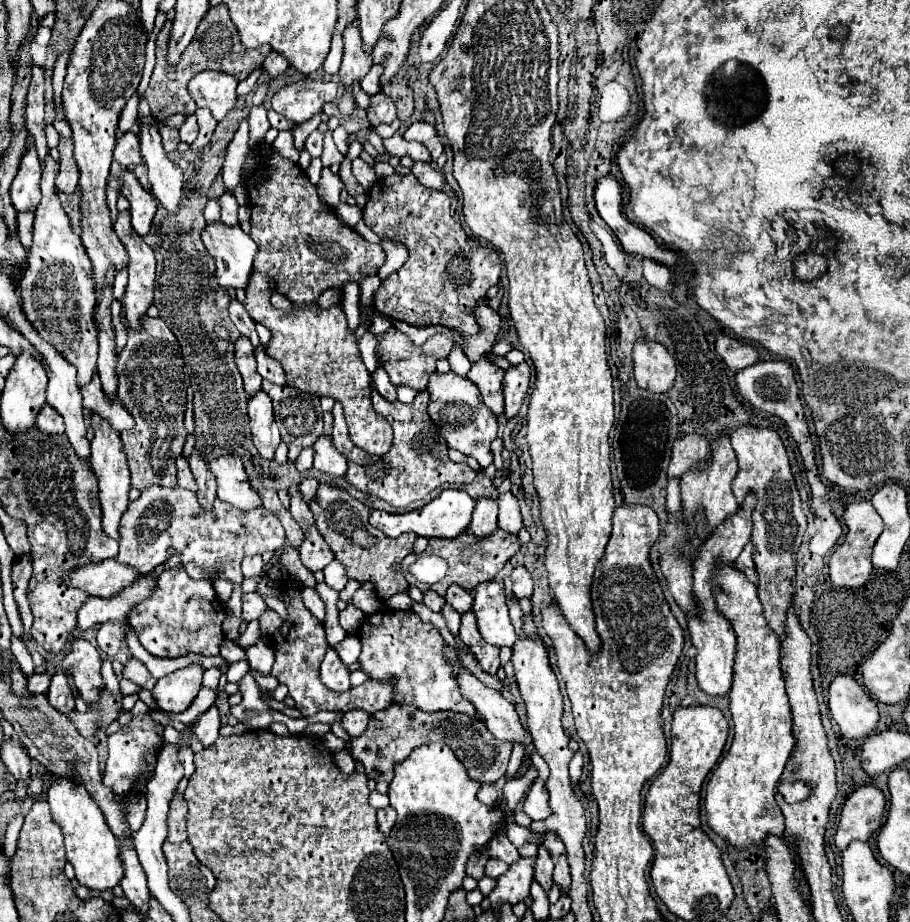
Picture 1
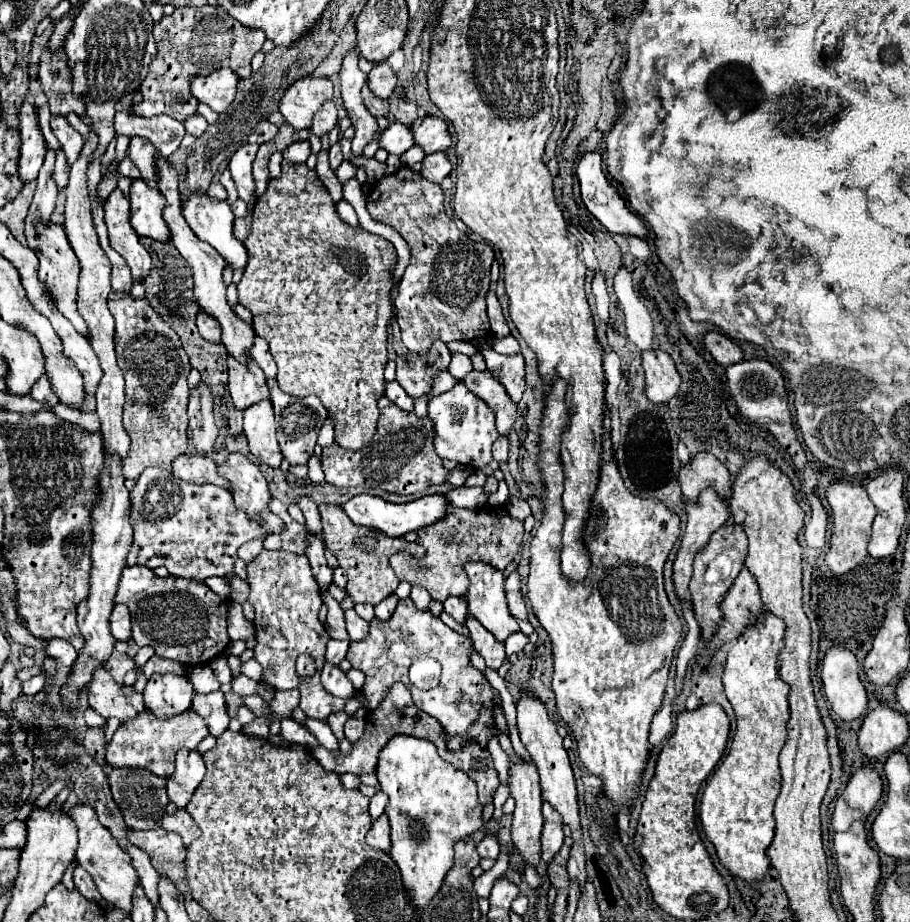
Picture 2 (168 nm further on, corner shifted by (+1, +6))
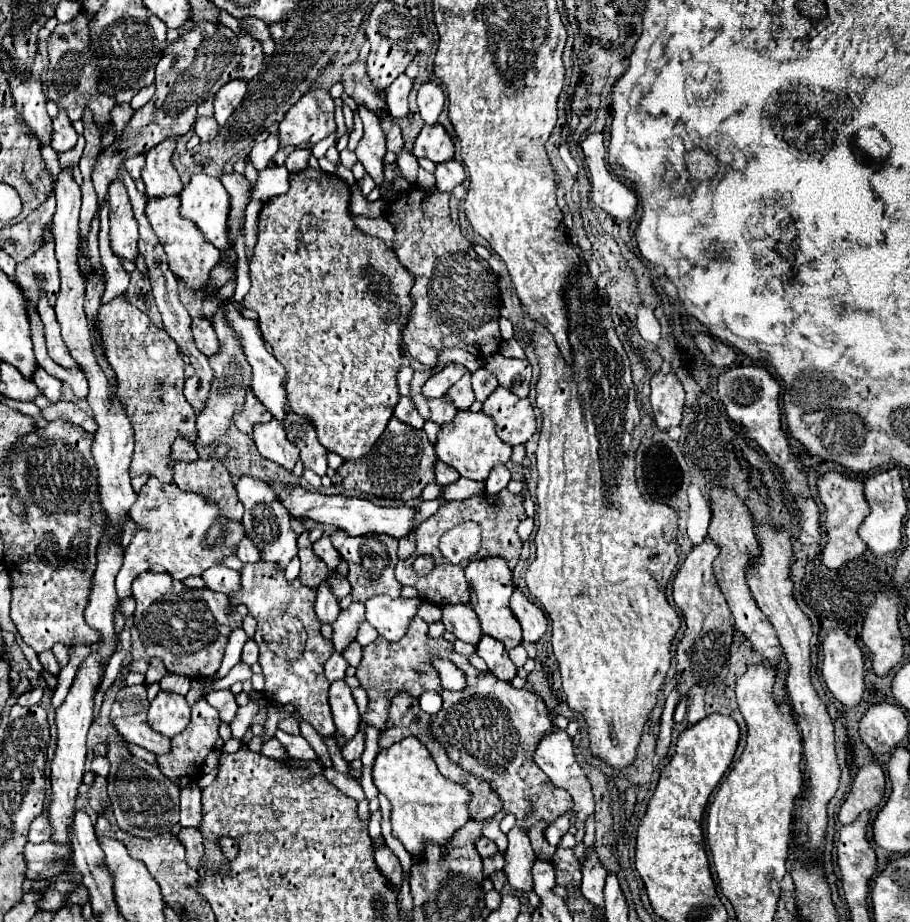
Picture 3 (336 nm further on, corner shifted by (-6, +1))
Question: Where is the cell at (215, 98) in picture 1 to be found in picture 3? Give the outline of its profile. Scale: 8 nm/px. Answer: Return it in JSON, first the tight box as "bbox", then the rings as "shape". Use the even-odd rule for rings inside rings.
{"bbox":[213,79,247,125],"shape":[[[237,79],[237,81],[229,81],[225,83],[217,93],[215,93],[215,99],[213,99],[213,105],[215,105],[215,121],[219,125],[223,125],[229,115],[235,111],[235,107],[241,103],[243,95],[247,91],[247,83]]]}

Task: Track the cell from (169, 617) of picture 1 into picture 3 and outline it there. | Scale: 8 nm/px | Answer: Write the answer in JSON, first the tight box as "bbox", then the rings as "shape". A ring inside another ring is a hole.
{"bbox":[133,571,239,679],"shape":[[[145,571],[133,581],[133,599],[137,605],[135,615],[133,615],[135,627],[141,633],[141,641],[143,641],[149,657],[163,659],[169,673],[185,675],[189,679],[205,679],[205,677],[211,677],[217,673],[217,669],[223,661],[223,651],[225,651],[229,633],[235,627],[239,627],[235,621],[235,617],[239,615],[239,611],[235,609],[237,605],[233,605],[225,593],[191,589],[191,587],[183,585],[181,581],[173,579],[169,573]]]}

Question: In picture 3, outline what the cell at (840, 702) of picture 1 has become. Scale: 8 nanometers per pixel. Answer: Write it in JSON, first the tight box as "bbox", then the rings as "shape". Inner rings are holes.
{"bbox":[821,629,865,707],"shape":[[[833,629],[823,641],[821,675],[827,689],[845,707],[857,707],[865,693],[863,653],[845,631]]]}

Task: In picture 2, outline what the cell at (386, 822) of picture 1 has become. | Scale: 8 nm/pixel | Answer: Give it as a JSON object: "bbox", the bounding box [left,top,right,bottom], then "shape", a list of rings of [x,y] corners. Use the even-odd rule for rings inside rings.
{"bbox":[366,816,390,852],"shape":[[[380,816],[378,820],[374,820],[370,832],[366,834],[366,842],[374,850],[390,852],[390,824],[388,824],[386,816]]]}

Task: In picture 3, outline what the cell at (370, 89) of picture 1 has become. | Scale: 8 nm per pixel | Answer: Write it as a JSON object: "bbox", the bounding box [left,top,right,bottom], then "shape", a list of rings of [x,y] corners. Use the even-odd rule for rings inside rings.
{"bbox":[385,75,413,117],"shape":[[[399,75],[387,89],[385,89],[385,99],[387,99],[387,109],[393,117],[405,117],[409,115],[409,105],[407,97],[411,91],[413,81],[407,75]]]}

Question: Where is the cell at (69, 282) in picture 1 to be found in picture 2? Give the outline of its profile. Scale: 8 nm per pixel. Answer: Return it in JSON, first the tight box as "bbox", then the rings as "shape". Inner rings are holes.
{"bbox":[38,224,88,334],"shape":[[[48,224],[48,226],[38,226],[38,258],[40,258],[40,280],[44,280],[48,284],[50,296],[56,304],[56,308],[60,310],[60,314],[64,314],[72,326],[80,332],[80,334],[88,334],[86,322],[82,320],[82,316],[76,310],[76,290],[78,290],[78,258],[72,252],[68,238],[64,234],[64,228],[60,224]]]}

